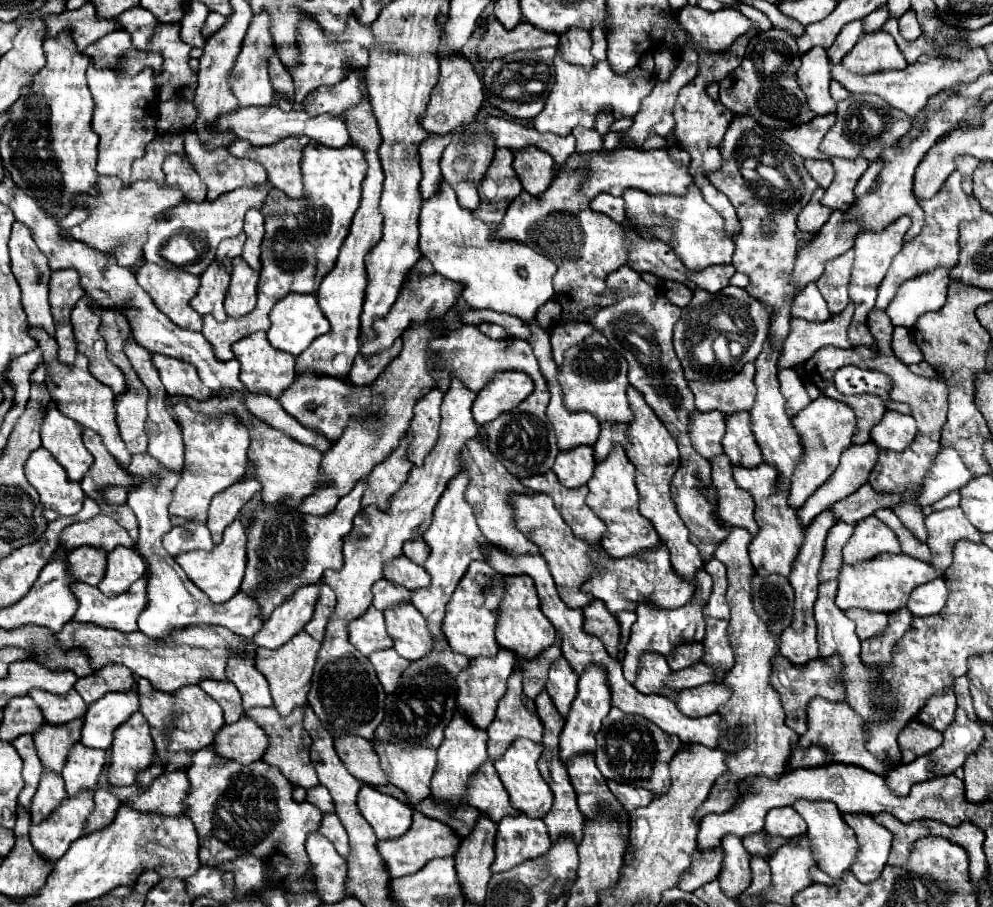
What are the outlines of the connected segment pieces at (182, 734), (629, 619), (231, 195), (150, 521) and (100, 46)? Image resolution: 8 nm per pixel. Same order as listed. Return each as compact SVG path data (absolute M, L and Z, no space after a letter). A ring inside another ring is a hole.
M138 678L138 696L140 696L140 712L150 724L152 738L166 740L166 746L156 744L158 750L164 748L164 758L168 762L164 764L164 772L172 772L172 768L186 770L192 764L192 754L212 744L216 732L224 726L220 704L216 704L216 700L212 700L198 684L184 686L176 692L160 692L152 688L148 680Z
M618 612L616 614L616 620L618 620L618 626L620 626L620 642L624 642L630 634L630 626L636 622L636 612Z
M264 184L264 188L238 188L238 190L232 190L228 194L222 194L214 202L208 202L208 200L206 202L180 202L176 208L170 208L158 220L154 220L152 228L148 228L148 240L144 244L146 262L158 264L158 266L162 266L166 270L174 270L174 264L170 264L166 258L162 258L160 250L170 240L170 236L184 234L192 242L192 246L198 250L198 258L194 262L190 262L190 264L178 266L178 270L190 272L194 276L200 276L212 264L220 240L238 236L242 232L242 218L244 218L246 210L250 210L250 208L260 210L268 190L270 190L270 184Z
M134 454L128 470L130 470L130 474L140 476L144 480L142 486L134 488L128 494L128 506L134 510L134 514L138 518L138 524L140 524L138 548L140 548L142 558L148 562L148 570L152 572L150 580L148 580L148 606L140 614L140 620L138 620L140 632L144 632L150 638L162 638L162 636L168 636L176 628L184 628L184 626L192 626L192 624L220 624L220 626L230 628L238 636L252 640L252 636L262 628L260 606L254 600L254 596L246 594L246 592L238 592L224 604L210 602L210 598L194 582L188 580L188 576L184 574L180 564L172 556L168 556L168 552L162 546L162 536L172 528L168 504L172 500L172 490L180 480L180 472L168 472L148 454ZM152 476L160 478L158 486L154 486L150 482Z
M116 30L92 42L84 52L92 58L94 68L116 70L120 64L120 56L124 56L128 50L134 50L132 38L128 36L126 30Z

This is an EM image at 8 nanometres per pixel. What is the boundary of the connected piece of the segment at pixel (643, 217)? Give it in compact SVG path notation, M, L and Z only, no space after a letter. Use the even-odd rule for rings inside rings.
M694 184L688 186L688 192L684 196L670 196L670 194L650 196L636 188L628 188L622 194L622 198L626 208L626 220L632 226L644 228L644 232L650 232L654 238L674 248L674 252L680 256L682 264L690 272L700 272L714 264L732 262L734 242L724 232L724 220L710 204L706 204L702 192Z

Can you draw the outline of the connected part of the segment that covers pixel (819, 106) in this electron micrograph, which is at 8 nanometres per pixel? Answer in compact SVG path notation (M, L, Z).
M812 48L800 56L802 66L798 70L800 90L806 94L808 108L816 116L826 116L836 112L836 102L830 98L828 86L832 80L830 62L824 48Z

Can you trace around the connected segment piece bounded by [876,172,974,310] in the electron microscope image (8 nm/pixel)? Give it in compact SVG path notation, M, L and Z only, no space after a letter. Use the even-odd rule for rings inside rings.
M952 172L948 176L948 180L942 184L940 192L929 200L919 201L920 207L924 212L924 228L922 232L904 244L904 248L898 252L898 256L894 258L888 274L884 276L880 288L878 288L878 298L876 298L876 308L886 310L886 306L890 304L890 300L894 298L896 290L900 288L900 284L904 284L906 280L926 274L938 266L944 266L946 270L954 268L958 264L958 224L962 220L974 220L972 216L972 208L970 208L970 200L968 196L962 192L962 176L960 172Z

